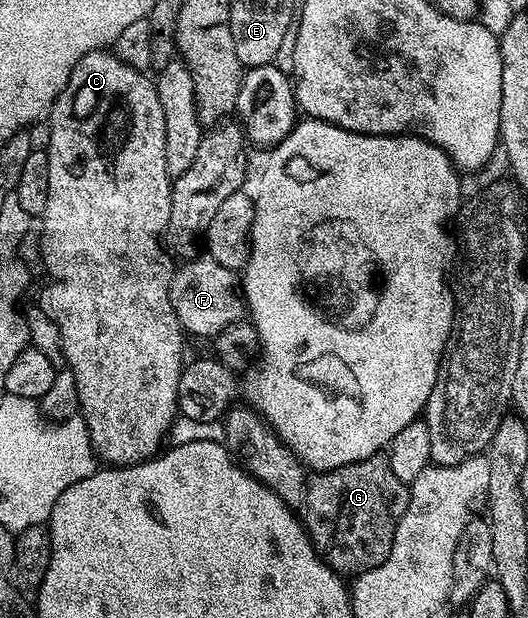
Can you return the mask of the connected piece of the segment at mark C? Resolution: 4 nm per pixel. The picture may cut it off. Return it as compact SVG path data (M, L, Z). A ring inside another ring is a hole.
M108 49L103 51L91 51L82 57L82 61L78 61L78 65L74 65L74 69L70 73L70 81L66 81L66 85L62 89L62 93L58 93L58 97L54 101L50 112L50 118L47 120L48 126L48 144L46 150L48 152L48 164L50 165L50 193L46 201L46 209L42 216L44 222L44 231L39 232L40 236L40 253L42 256L43 270L48 270L48 275L53 279L53 283L41 293L38 299L38 305L46 313L46 317L50 317L50 321L54 321L54 325L58 325L58 333L60 334L60 348L64 354L64 363L74 373L74 385L78 385L78 405L80 410L78 412L79 418L86 421L86 429L90 433L90 441L92 448L96 450L97 460L103 461L105 464L114 467L128 467L131 463L145 463L147 459L153 458L165 446L166 436L171 432L172 422L178 418L178 408L180 402L178 401L178 385L180 384L180 375L185 369L186 358L184 359L184 339L186 340L186 332L181 327L178 317L174 313L174 305L172 298L168 292L169 286L172 281L172 272L174 270L174 259L171 254L166 250L162 240L164 237L164 230L168 227L170 221L170 201L172 200L172 184L173 178L169 175L166 169L166 117L162 117L162 103L158 101L158 93L156 92L155 82L151 78L147 79L144 76L145 72L139 67L132 67L129 63L122 61Z

